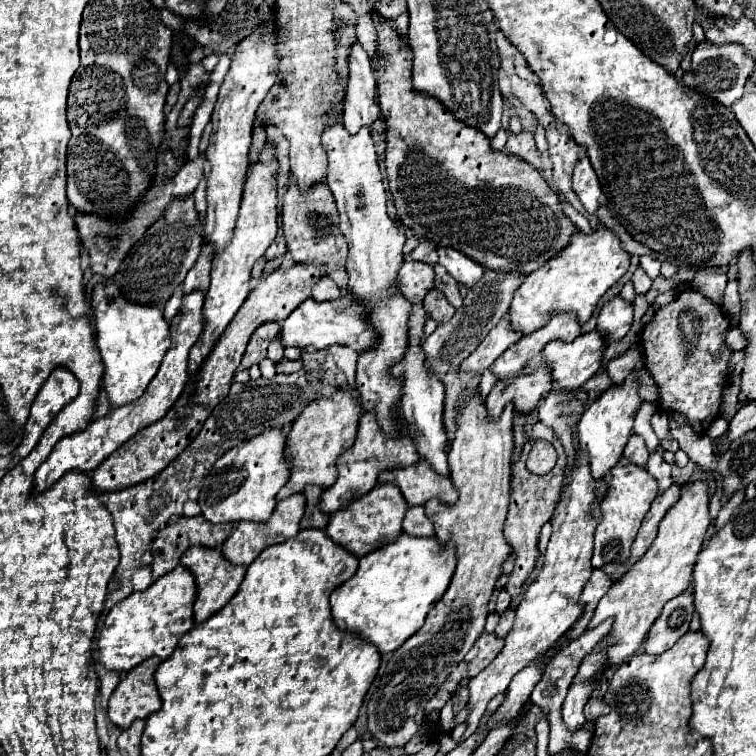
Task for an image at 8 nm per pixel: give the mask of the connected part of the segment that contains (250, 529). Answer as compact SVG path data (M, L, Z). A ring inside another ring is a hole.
M295 493L283 501L277 503L273 515L269 517L269 521L265 523L251 523L251 521L241 521L241 525L235 525L231 537L223 543L221 551L225 555L225 559L229 559L231 563L235 565L249 565L265 547L269 545L275 545L275 543L283 543L287 541L289 537L293 537L301 527L301 517L305 513L305 495L303 493Z

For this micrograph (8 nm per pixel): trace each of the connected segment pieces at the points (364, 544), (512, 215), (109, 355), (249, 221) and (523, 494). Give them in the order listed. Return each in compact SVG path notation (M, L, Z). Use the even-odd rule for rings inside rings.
M381 483L375 489L371 489L369 495L363 495L359 499L355 499L349 507L337 511L331 515L329 525L325 529L325 533L339 543L341 547L349 549L351 553L355 553L357 557L363 557L383 545L387 545L389 541L395 541L397 535L403 531L401 523L407 511L407 503L403 501L403 495L399 491L397 485L393 483Z
M377 17L375 29L377 65L373 71L379 107L387 127L387 177L399 221L417 237L463 251L483 267L503 273L509 269L523 273L539 269L569 243L573 231L577 229L571 219L563 215L559 195L547 185L535 167L503 151L493 151L485 133L457 121L453 113L449 113L435 97L417 93L411 83L413 51L409 49L407 39L397 33L393 21L383 17Z
M111 281L97 285L91 291L91 313L95 317L97 345L105 363L103 385L115 409L139 399L157 375L157 369L171 345L169 323L157 307L127 301L121 289Z
M265 139L265 147L259 155L259 161L253 163L247 171L245 183L243 183L243 195L241 195L241 207L235 223L233 241L215 253L213 257L213 269L211 269L211 285L205 295L203 305L203 317L205 317L205 329L201 339L193 345L189 355L189 373L199 371L199 365L203 365L205 355L211 353L213 345L221 337L221 333L227 329L239 307L249 295L249 279L251 279L251 267L253 263L265 255L267 247L273 243L277 235L277 151L271 139Z
M537 423L533 427L533 437L551 441L555 445L555 449L557 449L559 461L557 461L555 469L551 473L547 473L547 475L533 475L533 473L529 473L525 469L525 461L527 461L527 453L531 451L531 443L525 443L523 449L521 449L519 461L513 463L511 499L509 499L509 513L507 513L507 521L505 521L505 539L511 543L513 553L517 553L515 569L513 569L513 573L509 577L509 583L507 583L507 591L509 591L511 597L521 595L521 587L529 579L529 575L531 575L531 571L535 567L535 561L539 557L539 549L537 549L539 531L553 515L553 509L557 505L557 499L559 499L559 493L561 493L561 487L563 487L563 475L565 475L565 465L567 465L567 455L563 451L563 445L561 445L561 441L555 437L555 433L549 427L545 427L543 423Z

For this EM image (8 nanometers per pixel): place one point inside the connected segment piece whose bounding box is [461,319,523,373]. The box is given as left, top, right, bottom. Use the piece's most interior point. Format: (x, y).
(502, 336)

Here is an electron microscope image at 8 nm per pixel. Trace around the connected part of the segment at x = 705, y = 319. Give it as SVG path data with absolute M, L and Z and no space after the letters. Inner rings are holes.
M695 289L681 291L671 303L659 307L643 327L647 371L655 379L661 397L659 407L667 413L683 413L697 433L705 433L719 415L721 391L727 383L727 365L733 351L725 343L729 319L721 305L709 301Z

